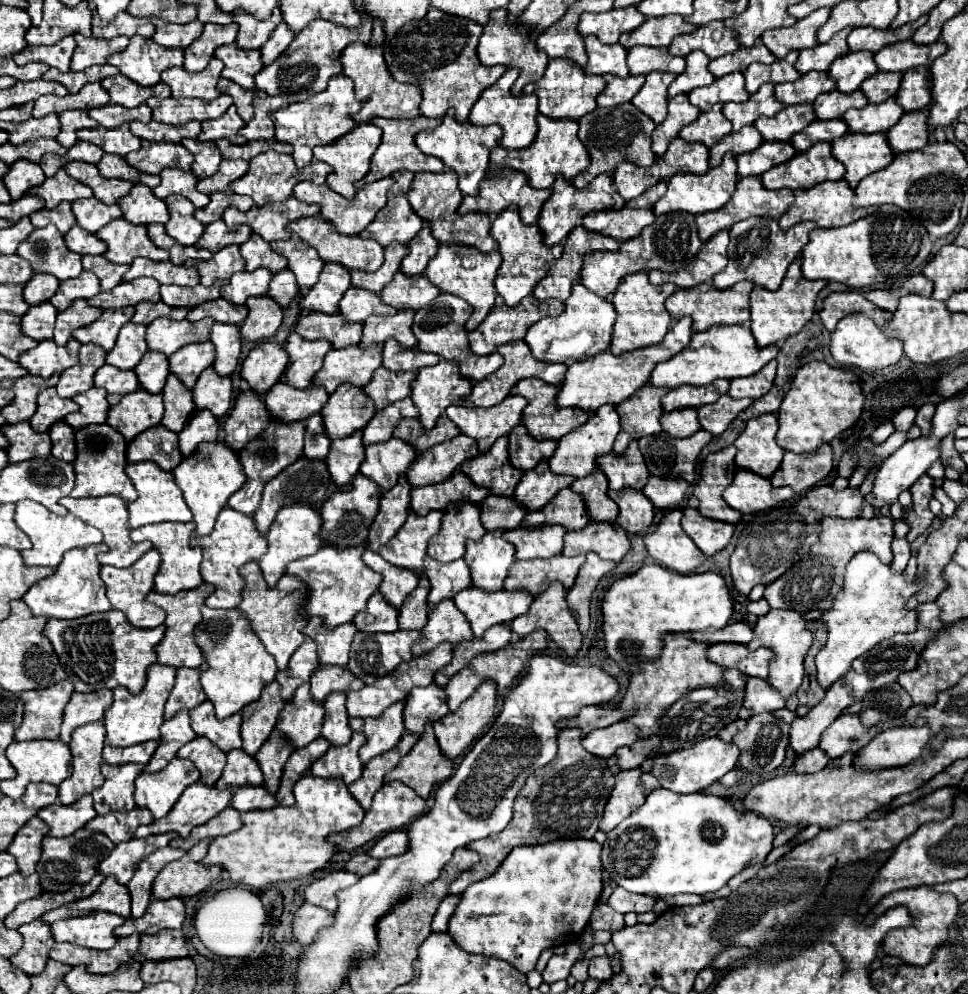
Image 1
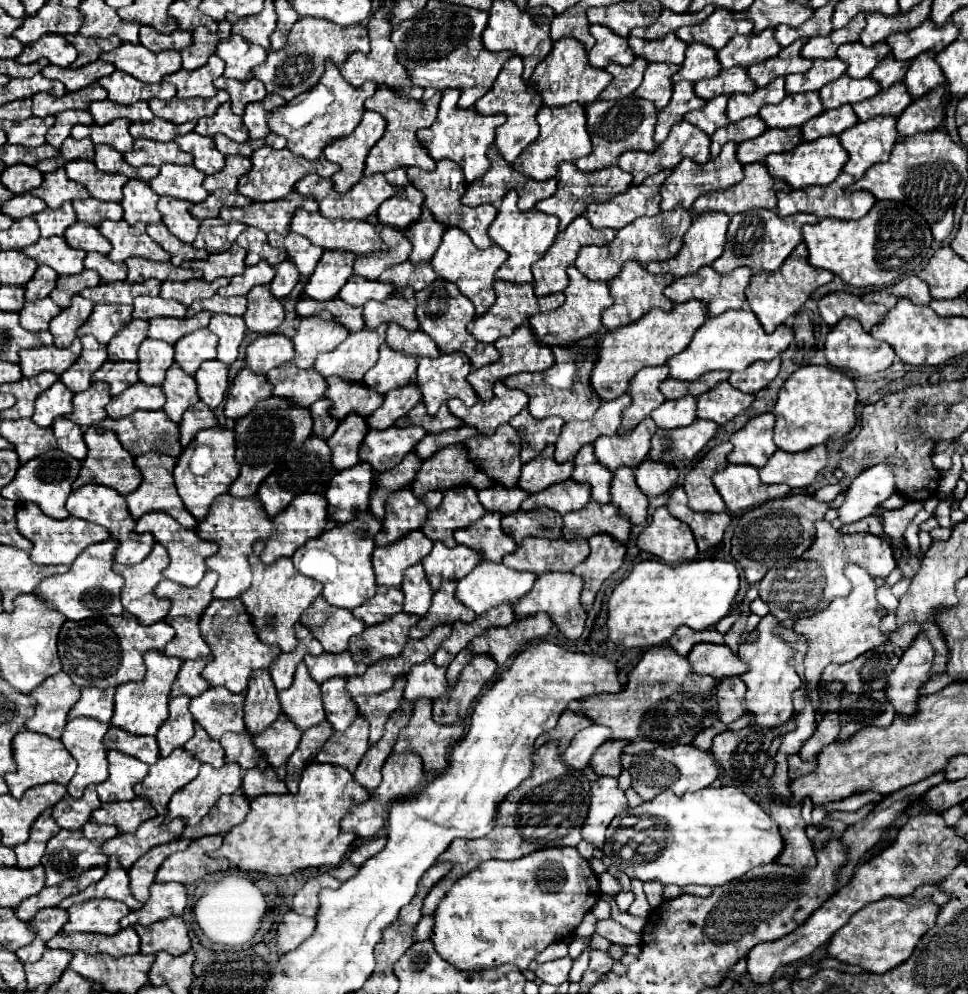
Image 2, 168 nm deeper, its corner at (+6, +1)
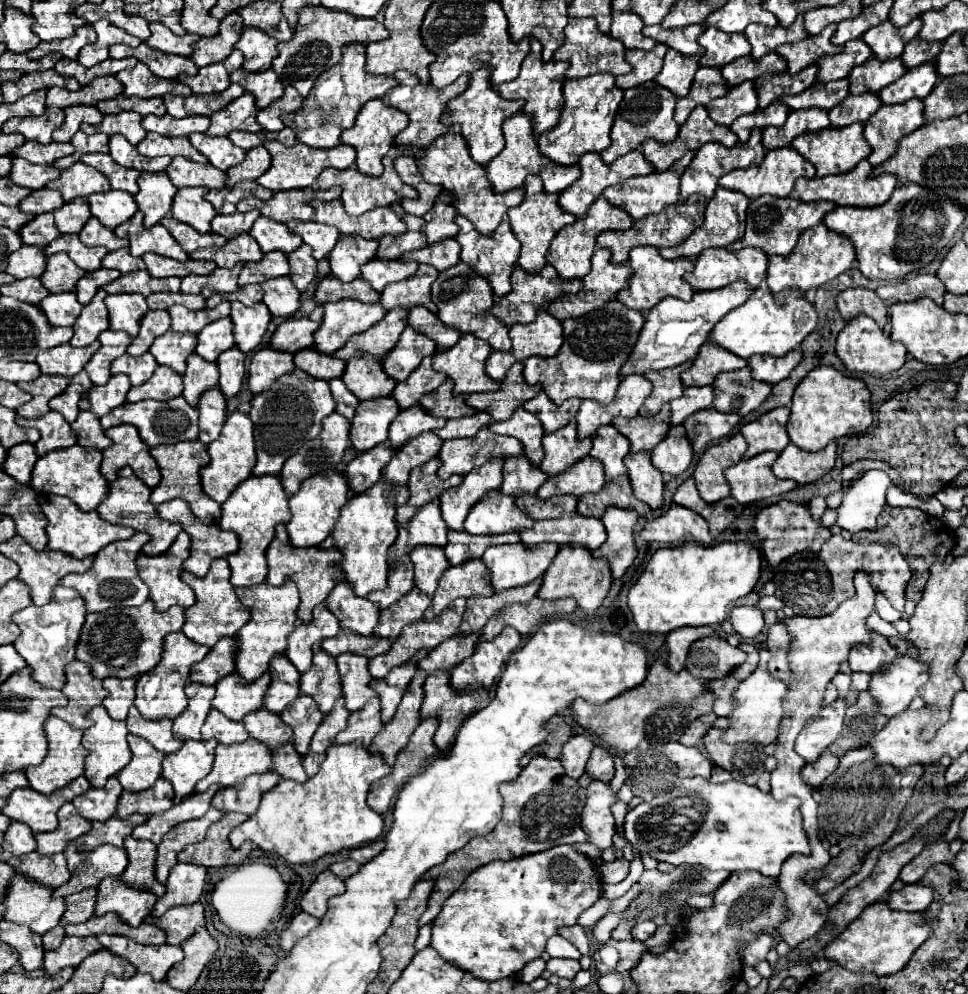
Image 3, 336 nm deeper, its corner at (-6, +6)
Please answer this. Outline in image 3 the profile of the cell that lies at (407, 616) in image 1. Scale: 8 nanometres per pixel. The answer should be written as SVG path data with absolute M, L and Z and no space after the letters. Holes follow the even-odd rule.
M416 546L410 554L414 564L414 582L416 586L432 598L438 588L438 580L450 562L444 558L444 550L436 550L436 546Z

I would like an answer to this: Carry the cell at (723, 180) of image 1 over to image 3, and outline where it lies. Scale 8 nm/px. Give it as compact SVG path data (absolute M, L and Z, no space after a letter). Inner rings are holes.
M756 128L752 130L750 134L750 140L744 142L744 144L738 144L736 148L724 148L720 142L708 142L704 144L692 158L690 166L686 168L686 172L682 174L682 186L680 186L680 198L686 200L690 194L698 192L706 198L712 198L712 194L716 192L718 188L718 180L720 176L732 172L732 170L738 170L738 168L748 168L750 164L760 164L766 156L766 150L762 146L762 130Z

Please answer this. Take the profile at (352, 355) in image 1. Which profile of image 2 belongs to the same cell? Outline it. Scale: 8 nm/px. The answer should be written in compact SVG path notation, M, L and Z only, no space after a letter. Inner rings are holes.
M380 325L374 331L350 333L344 343L340 343L332 353L322 353L316 359L314 369L322 377L342 377L344 381L358 383L364 373L376 365L378 347L384 343L386 325Z

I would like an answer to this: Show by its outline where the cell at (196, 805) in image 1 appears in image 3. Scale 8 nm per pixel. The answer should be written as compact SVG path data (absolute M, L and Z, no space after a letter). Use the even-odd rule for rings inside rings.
M248 738L236 746L216 746L216 758L212 772L196 784L196 792L208 790L210 784L220 786L236 786L248 774L262 774L272 768L272 752L262 742Z

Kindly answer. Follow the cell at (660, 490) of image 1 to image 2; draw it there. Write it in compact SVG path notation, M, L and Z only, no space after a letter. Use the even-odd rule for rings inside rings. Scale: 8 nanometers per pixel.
M648 459L640 463L640 467L636 467L634 475L636 475L636 485L648 499L664 495L678 481L678 471L674 467L668 467L664 463L654 463Z

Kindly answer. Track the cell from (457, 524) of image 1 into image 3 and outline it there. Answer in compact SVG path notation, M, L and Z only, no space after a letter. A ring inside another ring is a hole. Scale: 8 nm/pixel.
M496 458L486 462L484 466L468 472L460 486L444 490L440 494L442 518L452 530L462 530L462 524L470 512L470 508L490 490L498 490L502 482L502 464L504 458Z

